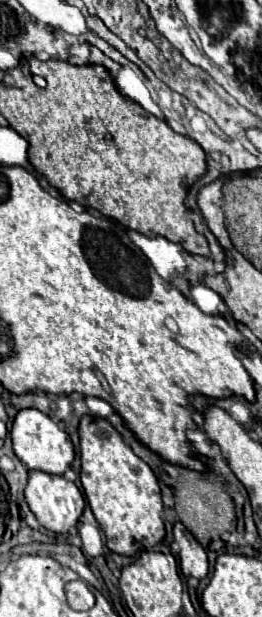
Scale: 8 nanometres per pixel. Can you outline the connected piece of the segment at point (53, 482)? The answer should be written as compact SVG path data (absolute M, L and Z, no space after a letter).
M45 472L29 474L29 484L25 488L25 500L31 508L31 512L41 522L41 526L45 526L47 530L51 530L55 534L67 534L79 522L79 516L85 508L85 498L72 481L69 482L63 476L51 476Z

